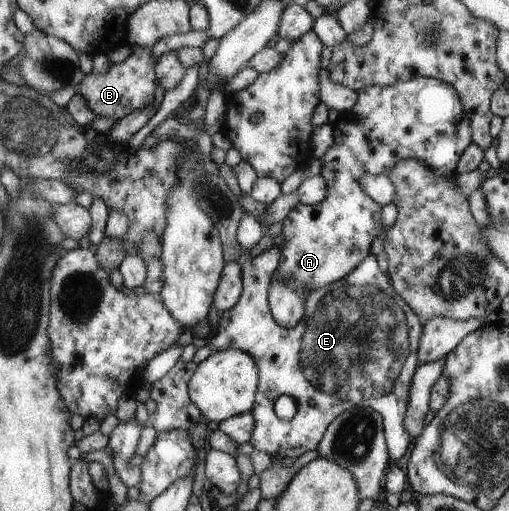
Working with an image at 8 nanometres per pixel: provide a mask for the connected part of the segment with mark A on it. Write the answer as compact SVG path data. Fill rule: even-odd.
M416 76L405 82L394 82L386 87L367 86L356 92L356 108L338 115L332 123L332 145L319 157L322 162L319 174L327 185L324 199L312 205L296 203L281 221L279 234L283 237L283 243L279 246L279 265L271 277L267 302L272 317L284 328L294 328L306 315L303 306L304 289L311 292L342 280L370 255L370 243L381 233L381 206L368 197L359 185L362 174L386 175L396 162L404 159L418 160L436 175L450 178L455 175L459 157L472 142L470 121L467 113L464 113L459 94L446 82Z

